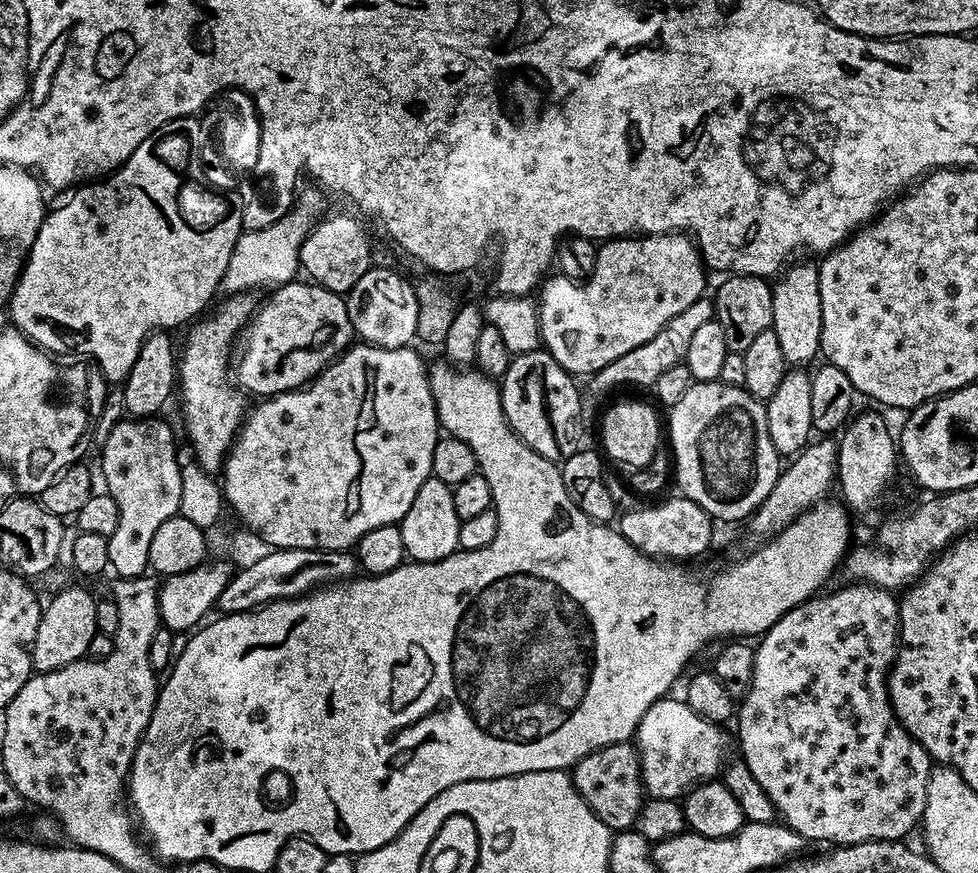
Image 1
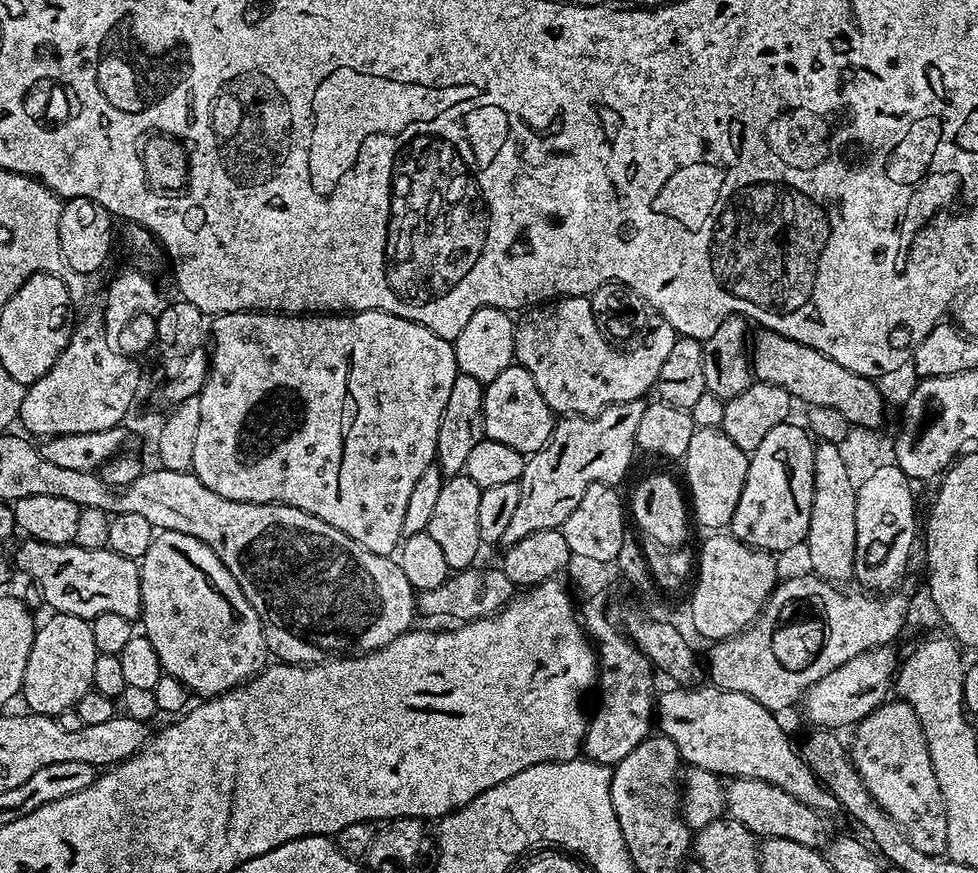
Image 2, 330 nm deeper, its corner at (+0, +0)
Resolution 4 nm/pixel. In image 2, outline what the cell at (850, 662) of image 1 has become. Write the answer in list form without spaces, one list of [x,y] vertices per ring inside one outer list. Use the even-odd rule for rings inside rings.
[[[892,698],[855,725],[855,732],[856,741],[850,744],[850,755],[862,782],[866,782],[866,790],[874,794],[878,806],[902,826],[906,838],[922,854],[944,856],[948,850],[946,802],[934,774],[918,714],[903,700]]]

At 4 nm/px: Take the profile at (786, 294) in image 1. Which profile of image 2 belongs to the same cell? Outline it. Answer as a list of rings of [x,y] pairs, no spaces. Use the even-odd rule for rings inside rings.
[[[817,443],[814,447],[814,498],[806,537],[808,564],[821,580],[844,582],[855,570],[855,500],[857,487],[850,482],[838,444]]]

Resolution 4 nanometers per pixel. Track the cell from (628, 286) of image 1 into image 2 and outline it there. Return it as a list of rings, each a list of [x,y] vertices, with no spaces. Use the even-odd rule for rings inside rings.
[[[561,296],[539,306],[533,306],[521,316],[524,317],[521,320],[517,319],[514,324],[515,363],[525,368],[530,378],[534,378],[534,386],[538,386],[538,394],[546,398],[546,402],[556,414],[595,416],[597,412],[609,408],[612,404],[647,397],[647,392],[651,393],[655,389],[658,370],[662,370],[662,362],[666,362],[666,357],[674,347],[678,335],[674,326],[670,326],[670,322],[657,319],[647,329],[643,337],[644,345],[641,348],[636,348],[633,352],[619,352],[616,349],[619,347],[609,343],[600,329],[593,324],[592,301],[588,296]]]

